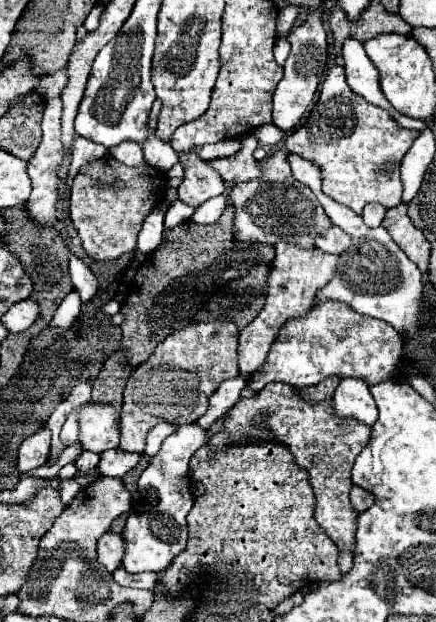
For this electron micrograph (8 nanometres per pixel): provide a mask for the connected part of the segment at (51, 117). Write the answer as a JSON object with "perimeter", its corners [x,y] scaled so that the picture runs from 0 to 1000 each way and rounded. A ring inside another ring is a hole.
{"perimeter":[[[112,159],[99,182],[99,227],[85,246],[62,262],[62,278],[76,291],[76,307],[67,317],[67,342],[76,342],[76,355],[94,355],[99,362],[126,362],[126,326],[131,326],[131,265],[140,262],[140,159]]]}

